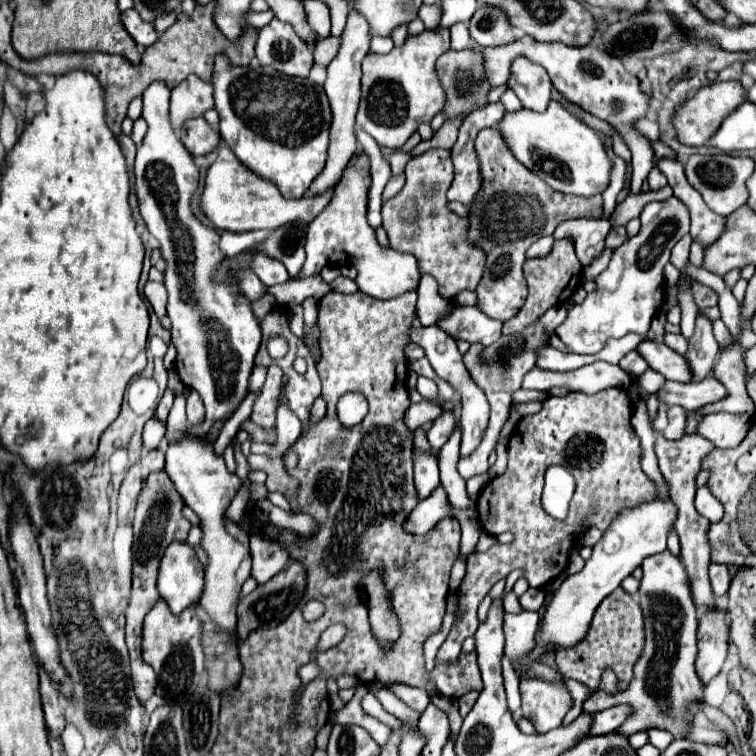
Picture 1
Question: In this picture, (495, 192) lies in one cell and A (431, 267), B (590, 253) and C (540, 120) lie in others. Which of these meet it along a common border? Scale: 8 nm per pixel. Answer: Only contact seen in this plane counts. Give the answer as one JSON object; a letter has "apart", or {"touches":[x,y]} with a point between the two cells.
{"A":{"touches":[478,247]},"B":{"touches":[575,218]},"C":{"touches":[538,175]}}

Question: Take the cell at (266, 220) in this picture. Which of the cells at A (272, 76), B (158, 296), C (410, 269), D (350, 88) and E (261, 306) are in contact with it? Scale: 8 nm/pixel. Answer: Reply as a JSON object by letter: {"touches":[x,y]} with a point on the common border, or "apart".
{"A":{"touches":[260,176]},"B":"apart","C":{"touches":[325,207]},"D":{"touches":[318,194]},"E":"apart"}

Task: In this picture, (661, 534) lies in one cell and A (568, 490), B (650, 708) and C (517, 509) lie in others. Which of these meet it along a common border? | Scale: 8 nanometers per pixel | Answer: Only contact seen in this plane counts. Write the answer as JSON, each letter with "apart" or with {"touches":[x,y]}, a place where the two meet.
{"A":"apart","B":{"touches":[651,555]},"C":{"touches":[626,508]}}

